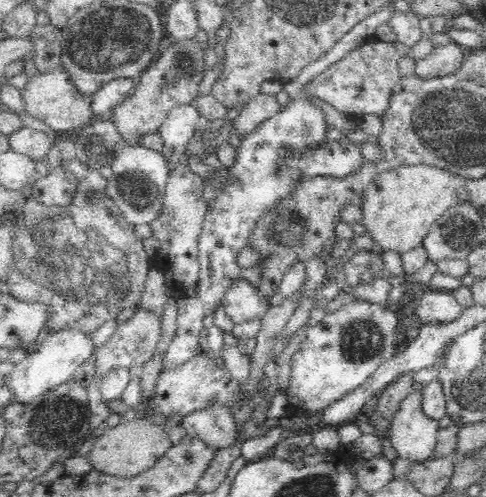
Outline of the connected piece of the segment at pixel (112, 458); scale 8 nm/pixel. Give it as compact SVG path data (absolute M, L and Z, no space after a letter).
M138 417L130 418L128 421L122 420L119 425L106 429L93 441L89 455L93 468L106 474L131 477L154 466L172 445L167 427Z

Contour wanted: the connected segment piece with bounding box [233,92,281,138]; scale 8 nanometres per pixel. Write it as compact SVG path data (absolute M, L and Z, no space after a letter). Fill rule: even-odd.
M259 92L244 105L244 110L234 119L234 129L240 138L254 132L264 120L280 112L281 106L276 94Z

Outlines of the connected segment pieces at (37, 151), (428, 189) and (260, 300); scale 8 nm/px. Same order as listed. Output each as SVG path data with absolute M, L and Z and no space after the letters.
M23 127L20 131L9 136L10 148L14 152L21 152L35 160L42 160L52 148L52 140L40 130Z
M425 164L414 166L402 165L393 169L378 171L364 188L361 199L357 201L360 207L359 222L364 226L366 236L372 238L373 249L377 252L392 251L400 255L423 242L430 225L450 206L462 200L468 201L468 193L464 187L464 178L454 176L445 170L432 168Z
M246 279L239 280L230 287L221 302L234 325L252 320L261 321L272 307L269 298L262 295L260 287Z

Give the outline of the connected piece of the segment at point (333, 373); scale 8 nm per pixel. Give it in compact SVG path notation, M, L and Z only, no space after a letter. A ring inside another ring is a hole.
M362 300L328 312L317 325L309 328L307 340L302 342L301 348L292 355L290 386L286 390L288 402L296 406L300 412L317 412L326 408L327 404L341 399L353 388L365 383L378 367L394 358L401 348L402 345L398 343L400 317L398 306L384 308L381 303Z

